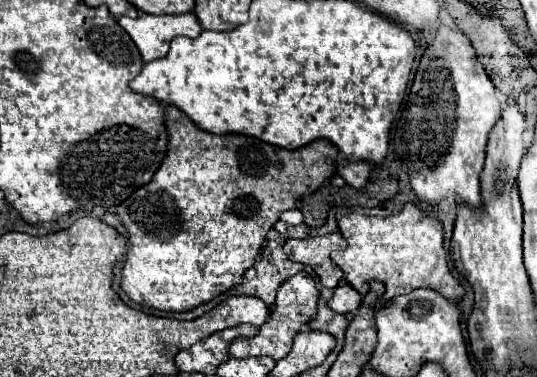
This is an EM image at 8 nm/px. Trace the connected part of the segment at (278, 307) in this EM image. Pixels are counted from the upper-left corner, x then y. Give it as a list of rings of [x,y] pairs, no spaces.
[[[297,273],[289,279],[285,279],[277,289],[277,297],[275,297],[275,303],[271,307],[271,313],[269,313],[267,321],[257,329],[257,335],[249,337],[249,339],[231,341],[229,355],[237,357],[237,359],[267,355],[275,361],[285,357],[285,353],[289,353],[289,343],[291,343],[293,335],[311,319],[311,315],[315,313],[315,305],[317,305],[317,289],[315,289],[315,281],[311,275]]]

